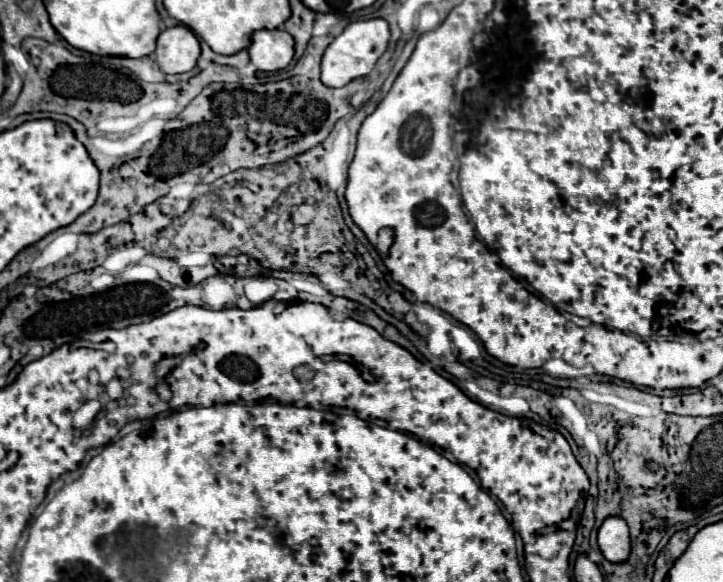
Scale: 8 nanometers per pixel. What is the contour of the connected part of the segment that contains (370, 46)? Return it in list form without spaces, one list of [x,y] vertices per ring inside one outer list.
[[[367,19],[355,21],[345,27],[345,31],[327,47],[321,61],[321,81],[327,87],[343,87],[357,77],[365,77],[377,63],[377,59],[385,53],[391,31],[385,19]]]

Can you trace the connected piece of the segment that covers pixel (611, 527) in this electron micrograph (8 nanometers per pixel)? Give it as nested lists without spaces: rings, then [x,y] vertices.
[[[609,517],[599,527],[597,543],[601,553],[611,563],[621,563],[629,557],[631,541],[629,541],[629,527],[621,517]]]

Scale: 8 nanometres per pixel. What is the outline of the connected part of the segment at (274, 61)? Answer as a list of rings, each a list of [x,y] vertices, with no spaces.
[[[261,29],[251,37],[249,57],[259,71],[279,71],[293,61],[293,39],[283,29]]]

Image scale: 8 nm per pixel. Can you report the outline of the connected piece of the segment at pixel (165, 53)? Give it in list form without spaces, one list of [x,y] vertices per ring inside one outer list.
[[[175,25],[159,35],[155,61],[163,73],[185,73],[197,65],[199,53],[195,33],[185,25]]]

